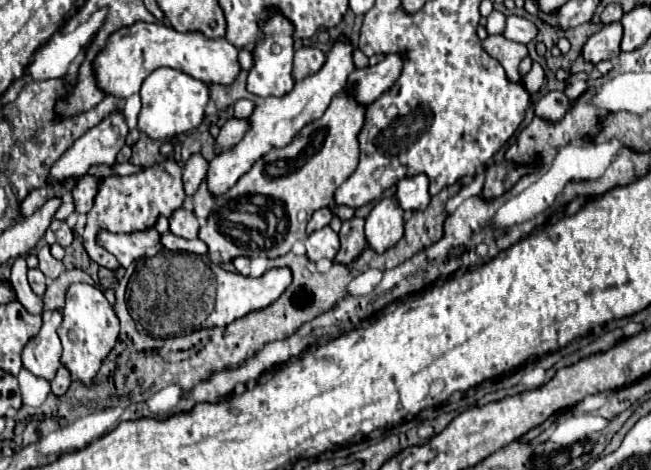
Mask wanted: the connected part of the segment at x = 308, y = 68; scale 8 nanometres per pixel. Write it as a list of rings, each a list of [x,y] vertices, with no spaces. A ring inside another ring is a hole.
[[[301,47],[295,51],[295,65],[293,65],[293,81],[305,79],[305,75],[313,75],[325,63],[325,53],[317,47]]]

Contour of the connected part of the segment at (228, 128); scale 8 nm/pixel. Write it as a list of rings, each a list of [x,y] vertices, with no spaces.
[[[229,119],[223,127],[219,137],[215,139],[215,155],[227,151],[229,147],[237,145],[241,141],[241,135],[245,135],[245,127],[249,127],[247,119]]]

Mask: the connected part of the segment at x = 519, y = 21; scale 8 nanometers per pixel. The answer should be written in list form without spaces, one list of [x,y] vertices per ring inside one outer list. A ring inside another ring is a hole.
[[[517,15],[507,17],[507,25],[503,31],[505,39],[517,41],[517,43],[529,43],[535,35],[537,35],[535,25],[531,21],[527,21],[525,17],[517,17]]]

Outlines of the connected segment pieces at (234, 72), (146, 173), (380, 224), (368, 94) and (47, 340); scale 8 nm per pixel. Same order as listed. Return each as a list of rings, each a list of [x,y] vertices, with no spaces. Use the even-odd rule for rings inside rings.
[[[133,23],[109,35],[105,47],[93,59],[93,75],[97,89],[105,95],[127,99],[139,93],[143,79],[159,67],[171,67],[183,71],[209,85],[229,85],[239,75],[237,47],[227,39],[205,39],[201,33],[179,33],[163,23]]]
[[[163,159],[161,163],[155,163],[129,177],[105,177],[105,179],[101,179],[99,193],[95,197],[95,205],[87,213],[83,245],[95,263],[99,263],[101,267],[107,267],[107,269],[117,269],[119,267],[117,259],[95,243],[95,235],[101,229],[107,229],[111,233],[145,231],[155,225],[159,215],[169,217],[183,203],[185,203],[185,193],[183,193],[183,183],[181,183],[181,165],[175,159]]]
[[[383,197],[365,219],[365,235],[369,247],[387,251],[403,235],[403,209],[395,197]]]
[[[403,51],[391,53],[373,67],[353,71],[347,85],[351,89],[355,89],[355,99],[363,105],[369,105],[369,103],[377,101],[385,91],[389,91],[401,75],[403,55],[405,55]]]
[[[53,311],[51,319],[43,323],[39,335],[31,339],[23,351],[25,369],[49,381],[61,367],[61,341],[57,335],[57,327],[61,325],[61,319],[63,319],[61,313]]]

